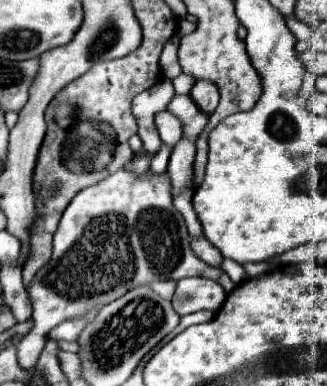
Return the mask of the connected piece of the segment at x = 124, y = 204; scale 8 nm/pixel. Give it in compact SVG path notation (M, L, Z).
M119 170L113 176L105 178L103 182L81 190L71 204L65 208L59 228L53 236L53 256L49 264L45 264L31 282L29 298L33 304L33 318L35 326L29 334L23 336L19 342L19 364L23 368L33 368L39 352L43 350L47 334L61 322L83 318L95 306L105 306L133 288L149 286L157 280L181 280L189 276L201 276L219 282L227 294L234 290L235 284L231 278L219 268L207 268L191 250L191 238L185 226L183 216L175 210L171 198L171 178L167 172L155 174L147 170L145 174L137 176L129 170Z

